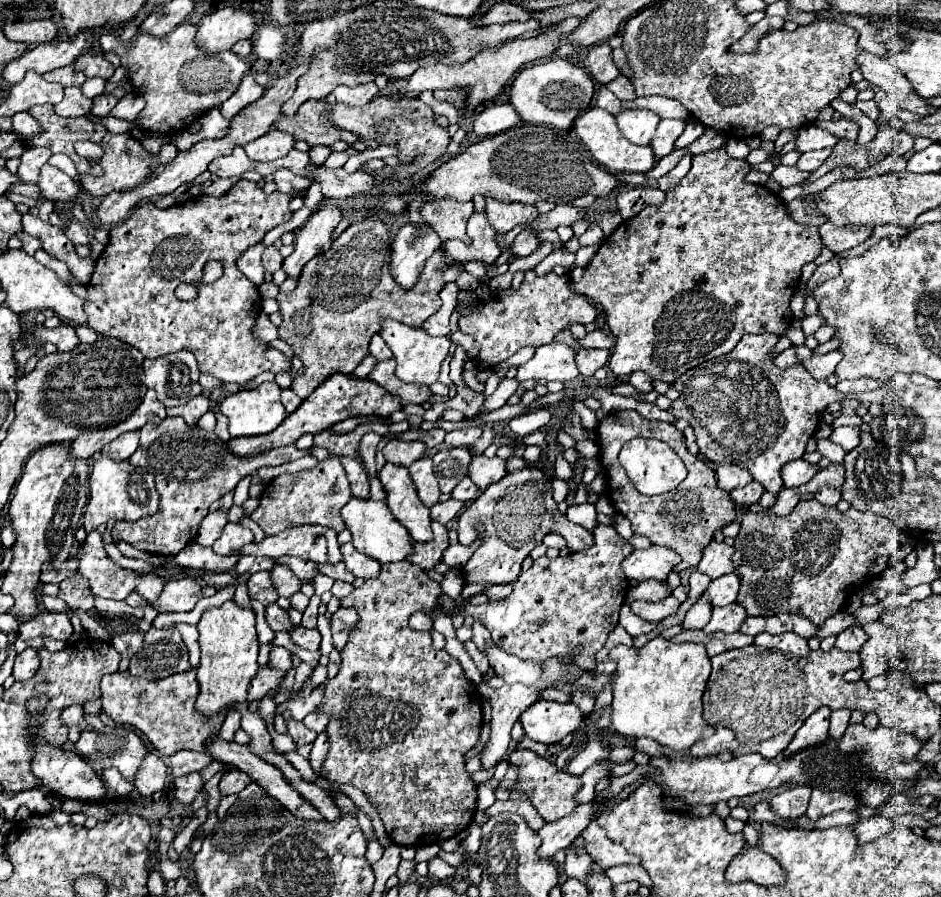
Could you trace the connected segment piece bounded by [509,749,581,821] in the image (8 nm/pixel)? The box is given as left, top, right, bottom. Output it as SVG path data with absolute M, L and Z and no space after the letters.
M527 749L513 751L509 755L509 763L519 765L519 769L521 769L519 771L519 783L513 789L527 791L529 793L529 801L537 807L539 815L545 821L555 821L555 819L561 819L561 817L565 817L565 815L575 811L575 807L577 807L575 793L581 787L581 779L579 777L563 773L563 771L557 771L557 767L553 763L549 763L547 759L535 755L533 751L527 751Z

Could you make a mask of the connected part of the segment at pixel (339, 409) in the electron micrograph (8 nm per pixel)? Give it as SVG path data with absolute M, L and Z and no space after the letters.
M333 373L307 399L303 399L303 403L293 413L289 413L283 419L283 425L279 425L279 429L275 429L263 437L235 437L229 441L229 445L231 445L231 449L235 449L235 453L243 453L243 455L263 453L263 451L279 447L279 445L291 445L299 435L305 435L305 433L315 435L347 417L359 417L359 415L389 417L397 409L401 409L399 397L391 395L387 389L383 389L375 381L357 379L357 377L351 377L345 373Z

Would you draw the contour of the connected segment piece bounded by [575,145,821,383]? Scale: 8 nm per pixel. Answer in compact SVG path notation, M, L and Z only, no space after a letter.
M725 145L719 149L713 149L709 153L703 153L703 155L693 155L693 165L691 165L689 173L681 179L681 183L673 191L667 193L667 201L663 205L645 207L633 219L623 221L623 225L619 225L619 229L615 229L613 235L609 235L601 243L593 261L587 265L583 279L579 283L575 283L575 293L581 293L583 297L587 297L593 303L599 303L607 313L609 329L615 335L615 347L609 357L609 367L615 375L631 375L633 371L645 371L651 379L673 383L675 377L681 377L687 369L733 351L733 347L739 343L739 339L745 333L775 333L781 337L781 335L785 335L787 327L793 323L795 317L789 309L789 299L797 291L795 285L797 285L797 279L801 277L803 265L819 257L821 237L819 237L817 229L793 221L793 217L787 211L787 205L783 203L783 199L779 195L769 191L765 185L747 183L745 181L747 173L749 173L749 163L729 157Z

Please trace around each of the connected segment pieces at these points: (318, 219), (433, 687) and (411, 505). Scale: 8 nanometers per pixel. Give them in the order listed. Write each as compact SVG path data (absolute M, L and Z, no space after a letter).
M323 205L319 207L297 231L295 237L295 251L285 259L283 271L289 279L299 279L303 265L319 255L321 251L329 251L333 243L333 231L341 221L341 213L345 207L341 205Z
M407 559L403 561L395 561L395 563L385 563L381 567L379 577L375 579L367 579L359 589L355 589L351 595L347 595L345 599L341 599L341 607L355 607L359 613L359 625L351 631L349 641L347 641L347 657L343 657L341 661L341 669L339 673L329 679L325 683L325 693L323 693L323 701L319 703L319 707L315 709L317 713L327 713L329 715L329 723L325 727L325 733L331 741L327 759L323 763L323 771L319 773L321 777L335 781L335 783L351 783L355 787L359 787L367 797L373 797L375 803L379 805L379 815L383 819L385 831L389 833L391 841L395 845L413 845L413 847L423 847L423 845L431 845L431 843L441 843L457 833L461 833L473 819L475 813L475 805L477 805L477 789L469 779L469 773L465 771L465 761L463 755L475 747L477 739L479 739L479 731L483 725L483 715L481 715L481 695L477 693L475 685L465 677L463 667L459 665L459 661L449 655L445 649L435 649L431 643L431 635L427 631L413 631L407 625L407 619L411 613L415 611L427 611L431 607L437 605L437 595L441 593L439 583L431 581L427 577L427 573L423 569L419 569L417 565L409 563Z
M385 463L379 471L379 481L387 491L387 507L393 517L411 533L415 541L431 541L429 509L417 497L415 483L407 467Z

